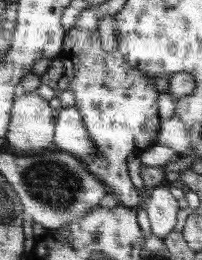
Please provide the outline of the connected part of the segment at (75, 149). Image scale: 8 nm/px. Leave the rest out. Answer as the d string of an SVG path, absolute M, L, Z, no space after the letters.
M59 106L54 145L60 152L68 152L79 160L86 161L90 156L94 158L96 145L90 141L90 135L84 127L84 119L76 106Z

